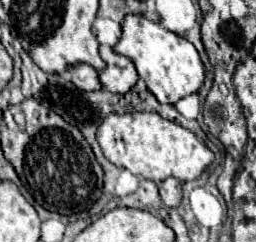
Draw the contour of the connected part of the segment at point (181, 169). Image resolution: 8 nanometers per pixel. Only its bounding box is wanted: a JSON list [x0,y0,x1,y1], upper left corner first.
[96,112,214,184]

